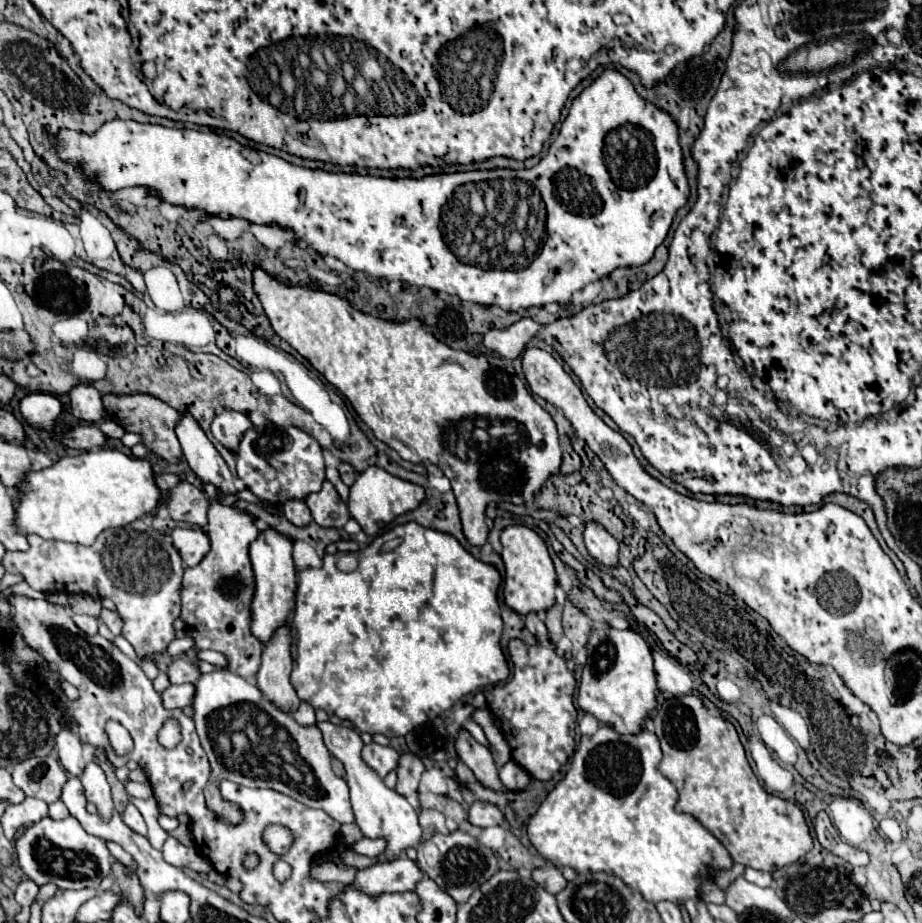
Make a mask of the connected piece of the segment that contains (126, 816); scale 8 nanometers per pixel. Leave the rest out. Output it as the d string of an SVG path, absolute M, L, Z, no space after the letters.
M128 804L128 806L126 806L126 810L124 810L124 814L122 814L122 820L124 820L124 824L126 824L130 830L146 836L146 822L144 822L142 814L136 810L134 804Z

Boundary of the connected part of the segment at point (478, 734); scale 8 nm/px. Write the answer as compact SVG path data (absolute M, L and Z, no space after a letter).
M468 718L462 726L460 726L462 730L466 730L478 744L482 744L482 746L488 746L488 740L486 740L486 736L484 736L484 730L472 720L472 718Z

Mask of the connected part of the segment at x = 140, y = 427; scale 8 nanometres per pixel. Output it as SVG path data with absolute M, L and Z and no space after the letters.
M108 394L108 396L102 396L102 400L104 400L106 414L108 414L108 418L112 418L112 422L120 424L126 432L140 434L142 444L150 452L160 456L162 460L172 462L172 464L180 462L182 448L180 448L180 442L174 434L174 428L180 422L180 414L174 408L170 408L168 404L164 404L158 398L148 396L148 394L134 394L134 396L112 396L112 394Z

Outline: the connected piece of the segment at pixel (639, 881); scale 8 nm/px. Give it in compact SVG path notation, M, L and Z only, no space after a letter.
M600 726L592 738L582 738L566 776L528 818L528 840L536 852L556 868L570 866L576 874L614 874L622 878L626 886L636 888L650 904L658 904L662 900L674 904L698 900L704 880L720 870L732 868L734 860L722 842L714 838L694 816L674 810L678 792L674 784L658 772L660 758L662 750L658 738L650 730L636 736L624 736L616 734L616 730L608 730L608 726Z

